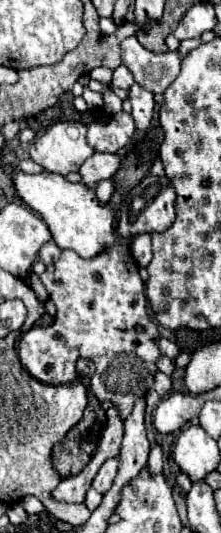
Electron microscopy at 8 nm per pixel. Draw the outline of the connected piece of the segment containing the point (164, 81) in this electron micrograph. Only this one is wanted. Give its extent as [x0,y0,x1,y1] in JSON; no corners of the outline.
[119,35,181,93]

